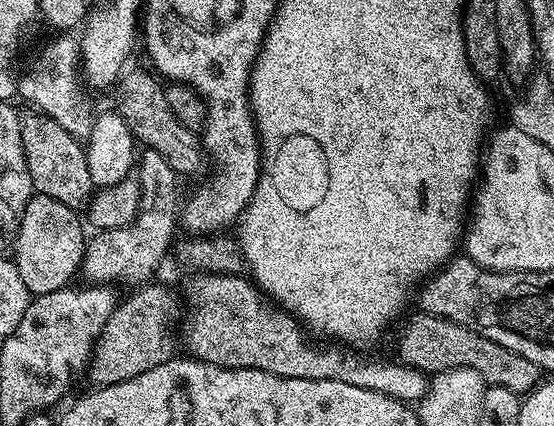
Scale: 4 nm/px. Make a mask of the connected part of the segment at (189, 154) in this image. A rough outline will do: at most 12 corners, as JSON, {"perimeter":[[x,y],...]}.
{"perimeter":[[127,70],[116,110],[179,177],[208,171],[206,149],[168,109],[149,70]]}

